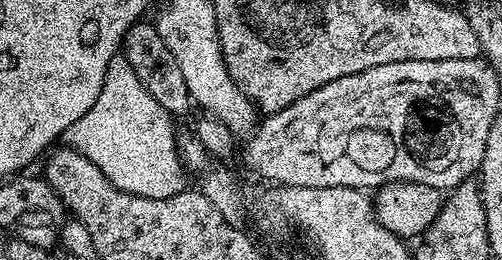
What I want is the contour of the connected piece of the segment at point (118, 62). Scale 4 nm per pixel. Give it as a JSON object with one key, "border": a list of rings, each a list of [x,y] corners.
{"border":[[[118,53],[109,62],[107,77],[103,81],[99,97],[95,97],[95,105],[91,105],[91,109],[87,109],[87,113],[83,113],[83,117],[79,117],[75,125],[66,129],[63,139],[68,146],[83,153],[87,161],[99,165],[103,177],[107,177],[107,181],[115,184],[118,190],[148,199],[170,199],[187,187],[187,172],[177,155],[177,135],[173,131],[172,122],[174,120],[170,114],[160,107],[159,102],[144,87],[143,81],[136,76],[124,54]]]}

